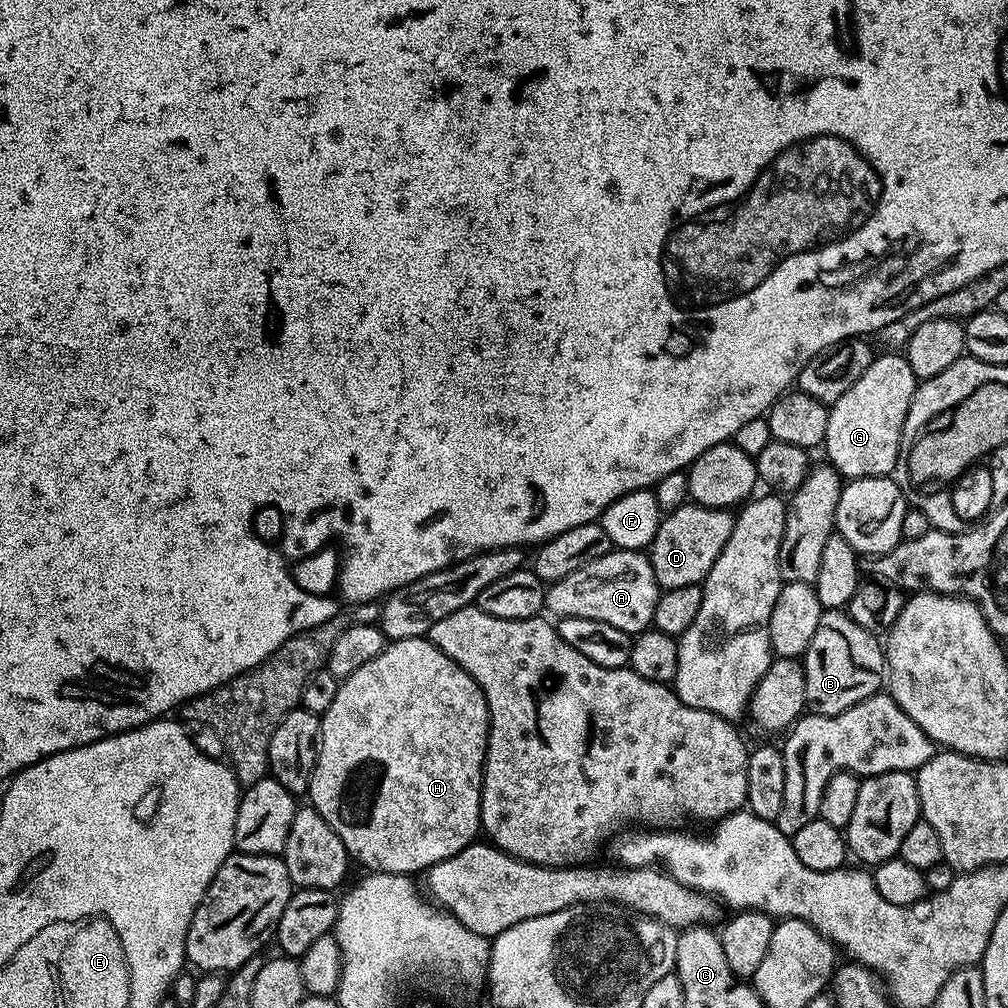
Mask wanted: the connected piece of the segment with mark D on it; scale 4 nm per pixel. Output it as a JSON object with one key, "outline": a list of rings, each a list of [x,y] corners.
{"outline":[[[695,502],[683,504],[678,510],[667,513],[650,545],[652,569],[661,589],[700,584],[705,580],[735,525],[736,516],[729,509],[707,508]]]}

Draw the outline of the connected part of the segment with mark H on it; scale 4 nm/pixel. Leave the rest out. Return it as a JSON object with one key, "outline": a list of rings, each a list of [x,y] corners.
{"outline":[[[424,636],[385,643],[378,658],[370,658],[366,666],[358,666],[354,674],[340,680],[338,694],[330,702],[330,710],[320,716],[320,749],[316,755],[316,765],[308,783],[307,799],[311,807],[342,838],[349,857],[365,864],[372,872],[398,872],[401,874],[427,873],[429,868],[473,843],[481,835],[480,788],[484,784],[484,755],[488,752],[488,703],[474,678],[458,662],[454,662],[438,646]]]}

